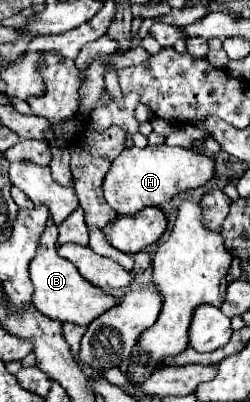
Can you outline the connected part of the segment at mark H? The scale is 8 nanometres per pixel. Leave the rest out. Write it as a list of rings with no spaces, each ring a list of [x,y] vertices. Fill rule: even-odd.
[[[156,145],[156,147],[128,147],[120,157],[112,161],[110,171],[104,177],[104,197],[118,215],[132,215],[148,205],[164,205],[176,193],[184,189],[196,189],[210,181],[214,175],[214,161],[204,153],[196,153],[184,147]]]

